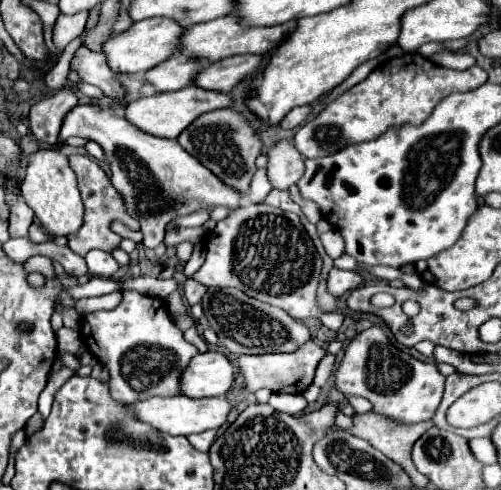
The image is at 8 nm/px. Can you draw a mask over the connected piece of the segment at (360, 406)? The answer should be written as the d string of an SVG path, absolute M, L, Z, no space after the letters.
M347 397L349 405L357 411L357 413L367 413L367 411L373 411L373 405L365 399L365 397Z

